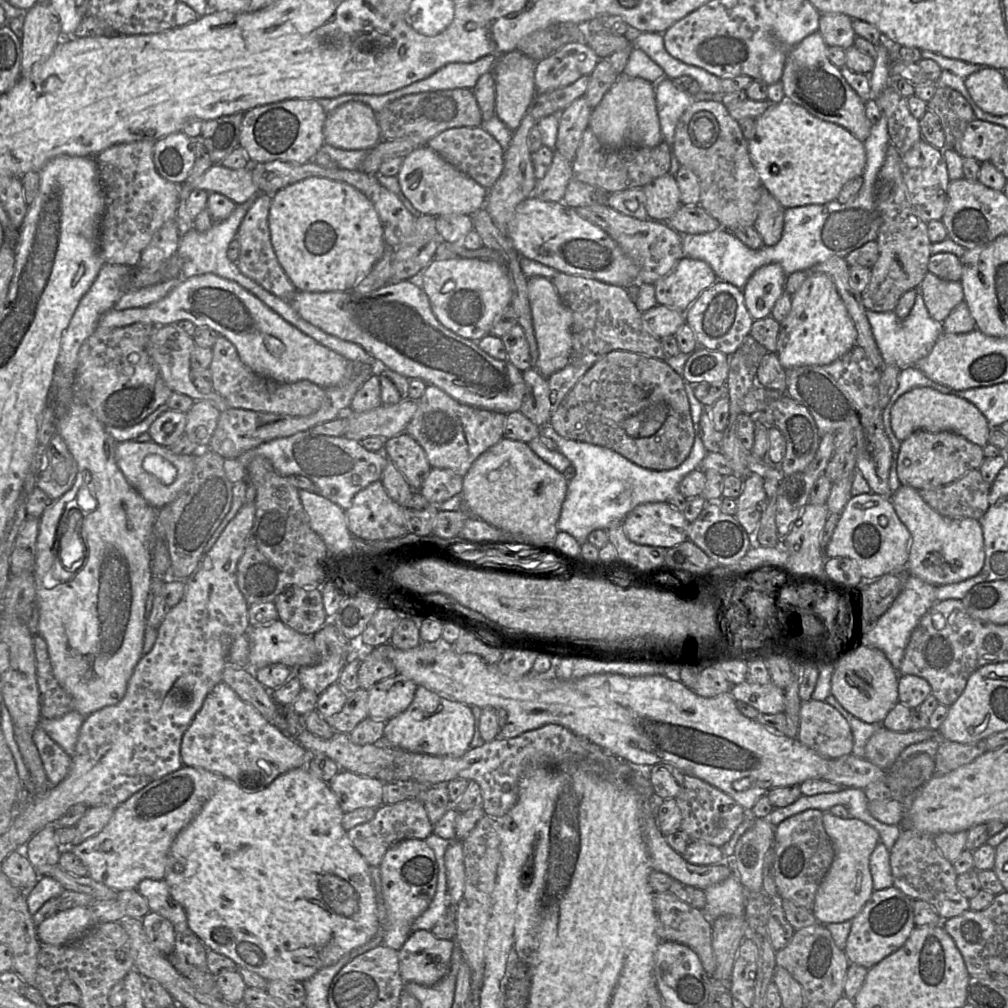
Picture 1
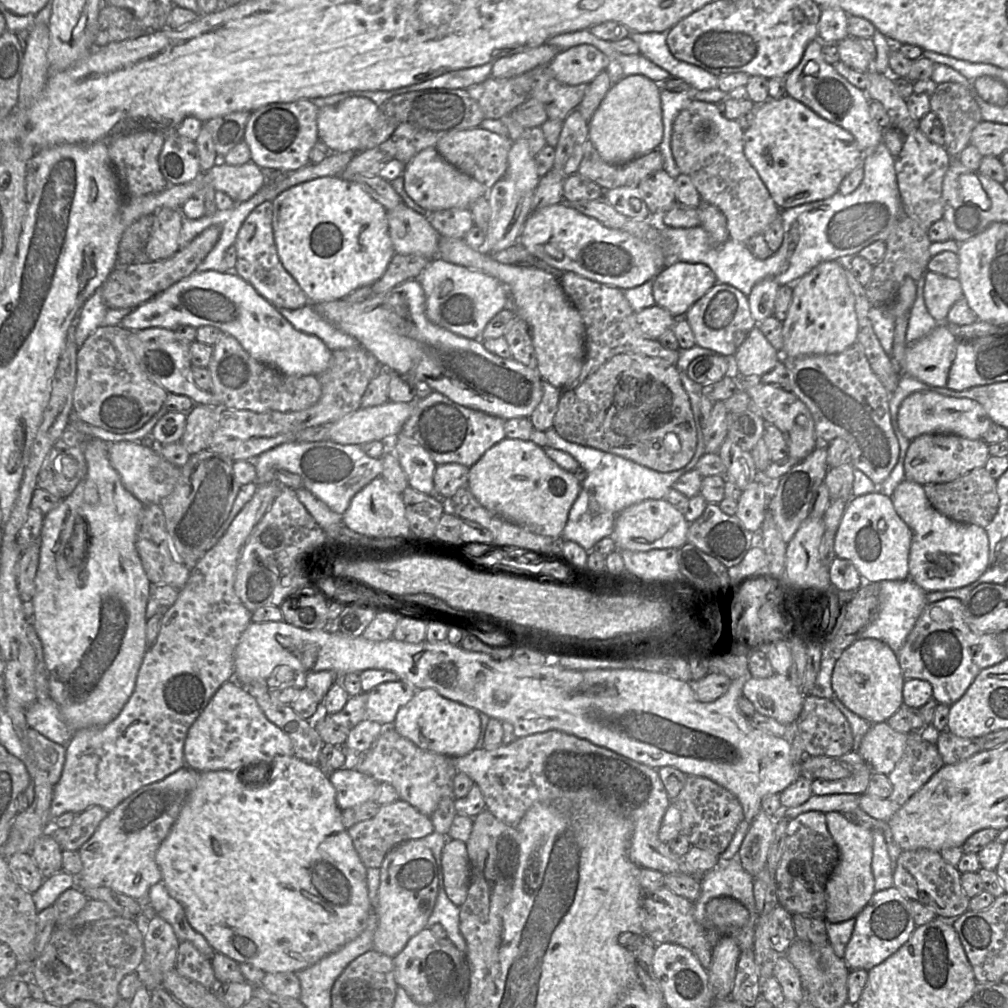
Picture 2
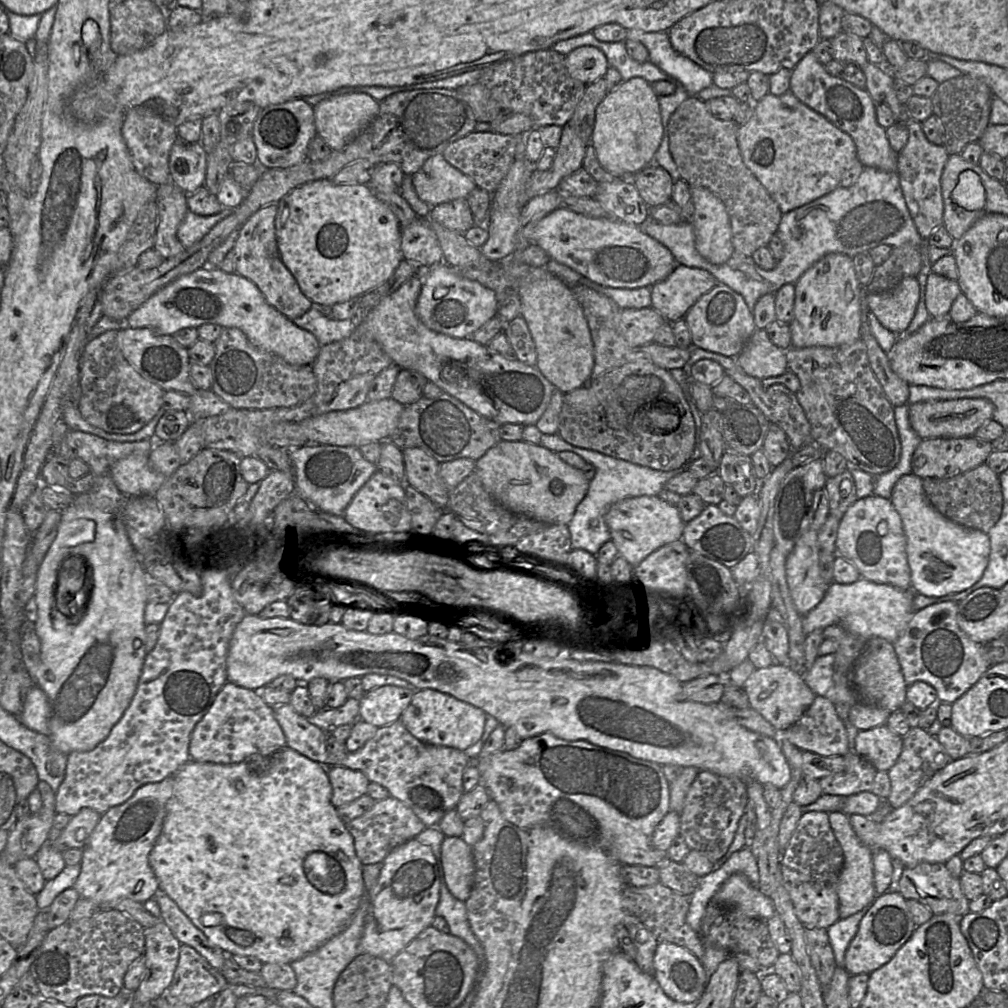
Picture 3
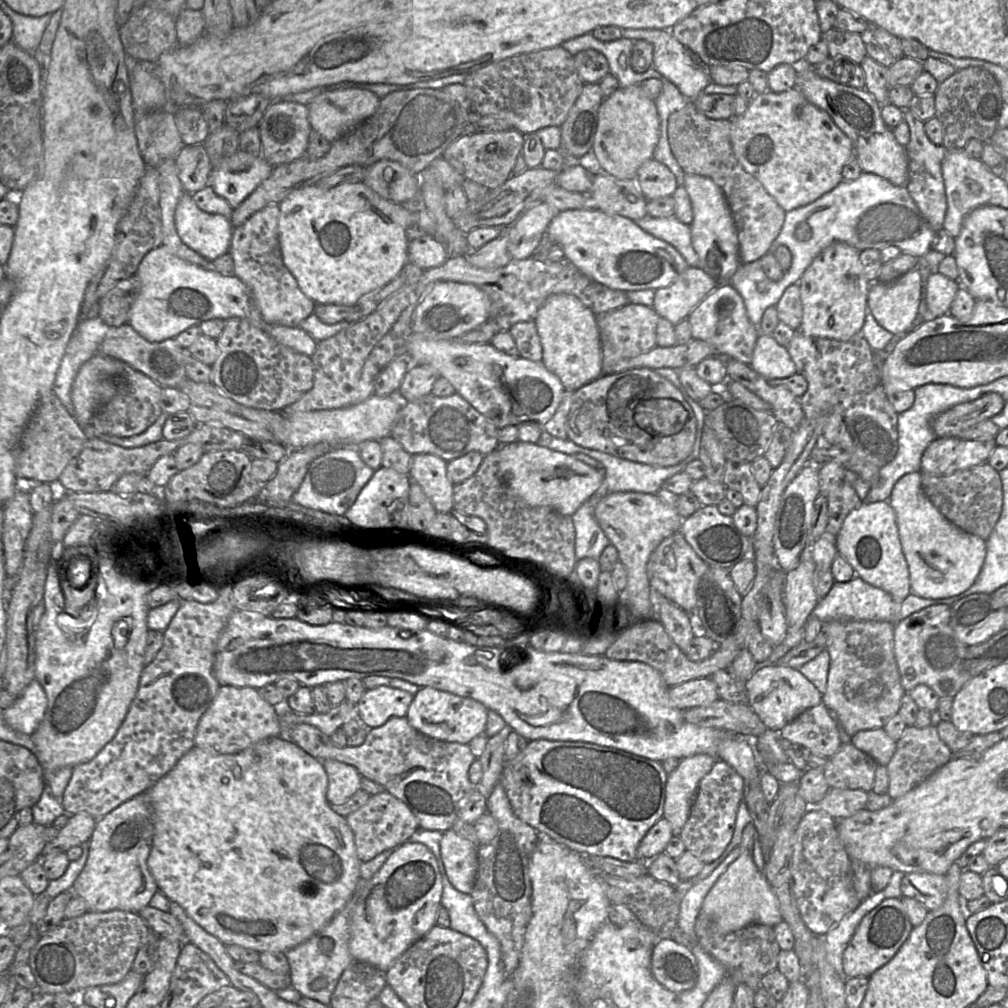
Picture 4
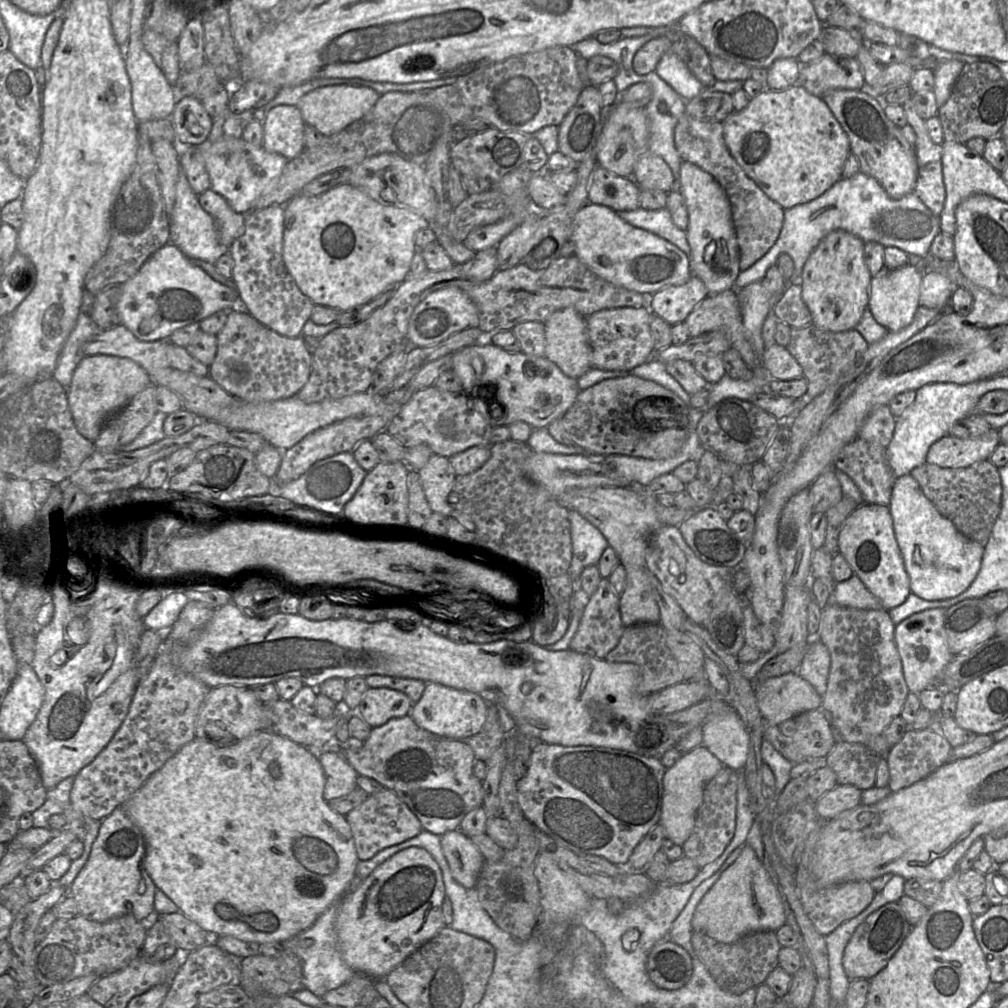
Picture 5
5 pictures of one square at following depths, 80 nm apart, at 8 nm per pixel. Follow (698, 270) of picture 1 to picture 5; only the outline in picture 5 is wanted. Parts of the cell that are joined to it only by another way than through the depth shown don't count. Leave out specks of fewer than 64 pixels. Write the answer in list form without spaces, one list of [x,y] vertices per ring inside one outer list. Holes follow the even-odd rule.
[[[692,274],[682,285],[664,287],[653,293],[648,298],[648,308],[672,326],[684,322],[708,295],[702,280]]]

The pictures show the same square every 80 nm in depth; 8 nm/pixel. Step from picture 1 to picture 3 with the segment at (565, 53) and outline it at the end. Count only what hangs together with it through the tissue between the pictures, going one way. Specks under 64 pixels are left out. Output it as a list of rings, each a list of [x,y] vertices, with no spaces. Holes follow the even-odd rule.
[[[580,46],[565,56],[570,76],[588,85],[605,76],[609,64],[605,54],[594,46]]]

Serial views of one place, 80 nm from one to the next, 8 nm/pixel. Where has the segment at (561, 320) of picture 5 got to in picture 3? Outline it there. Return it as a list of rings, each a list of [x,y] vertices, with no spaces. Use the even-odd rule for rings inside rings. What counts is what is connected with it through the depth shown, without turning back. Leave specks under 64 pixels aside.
[[[536,267],[520,278],[521,316],[535,343],[536,367],[563,393],[585,385],[594,367],[594,347],[583,309],[570,287],[545,267]]]

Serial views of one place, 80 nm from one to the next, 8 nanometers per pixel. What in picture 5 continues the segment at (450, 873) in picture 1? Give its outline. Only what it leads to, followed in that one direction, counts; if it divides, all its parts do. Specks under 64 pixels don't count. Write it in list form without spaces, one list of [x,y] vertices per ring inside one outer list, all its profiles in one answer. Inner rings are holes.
[[[460,830],[447,831],[440,841],[453,878],[467,889],[475,888],[485,862],[478,848]]]

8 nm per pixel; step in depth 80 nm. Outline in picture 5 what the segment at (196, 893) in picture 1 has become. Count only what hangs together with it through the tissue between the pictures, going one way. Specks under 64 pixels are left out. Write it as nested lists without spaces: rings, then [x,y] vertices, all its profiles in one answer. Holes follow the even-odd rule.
[[[257,731],[225,747],[193,739],[151,774],[145,783],[120,807],[140,829],[145,841],[143,866],[155,886],[164,892],[187,918],[211,936],[229,935],[257,942],[283,942],[309,928],[334,902],[347,893],[359,861],[353,835],[344,815],[332,811],[323,798],[326,779],[316,752],[271,731]]]

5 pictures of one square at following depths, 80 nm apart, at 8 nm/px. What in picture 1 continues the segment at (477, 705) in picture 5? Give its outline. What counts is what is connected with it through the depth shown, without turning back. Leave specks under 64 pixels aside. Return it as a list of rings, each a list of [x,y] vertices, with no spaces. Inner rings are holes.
[[[418,686],[410,706],[386,722],[381,743],[413,753],[460,757],[469,750],[473,735],[474,716],[468,705]]]

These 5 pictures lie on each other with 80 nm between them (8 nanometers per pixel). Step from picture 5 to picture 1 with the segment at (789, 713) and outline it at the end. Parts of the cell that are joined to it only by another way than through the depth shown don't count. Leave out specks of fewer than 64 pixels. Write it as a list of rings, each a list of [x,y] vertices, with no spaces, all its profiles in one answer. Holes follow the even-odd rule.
[[[744,681],[733,685],[730,692],[737,702],[744,702],[760,713],[776,714],[785,710],[784,690],[772,682],[759,685]]]

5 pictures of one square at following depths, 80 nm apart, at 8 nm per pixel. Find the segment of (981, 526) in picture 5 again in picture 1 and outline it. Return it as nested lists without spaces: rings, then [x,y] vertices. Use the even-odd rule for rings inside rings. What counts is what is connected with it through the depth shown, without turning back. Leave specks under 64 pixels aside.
[[[972,469],[950,484],[920,489],[918,493],[942,516],[980,520],[989,508],[990,487],[979,469]]]

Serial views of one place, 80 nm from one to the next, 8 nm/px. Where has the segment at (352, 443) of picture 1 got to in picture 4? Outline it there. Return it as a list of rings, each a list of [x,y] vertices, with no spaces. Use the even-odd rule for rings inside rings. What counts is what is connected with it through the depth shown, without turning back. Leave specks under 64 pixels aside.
[[[334,447],[310,464],[291,500],[304,507],[343,516],[374,471],[362,460],[356,447]]]

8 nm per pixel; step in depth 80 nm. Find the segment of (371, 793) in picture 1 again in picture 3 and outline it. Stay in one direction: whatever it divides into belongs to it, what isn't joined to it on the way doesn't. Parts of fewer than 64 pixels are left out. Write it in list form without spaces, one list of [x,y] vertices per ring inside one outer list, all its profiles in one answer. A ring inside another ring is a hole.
[[[332,766],[327,767],[327,775],[332,787],[331,803],[336,809],[367,794],[370,781],[360,771]]]

